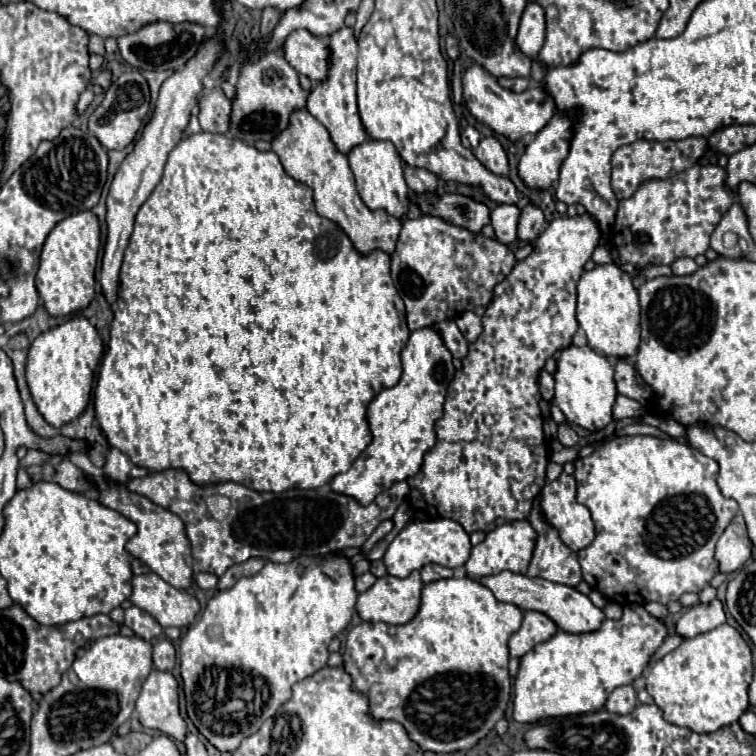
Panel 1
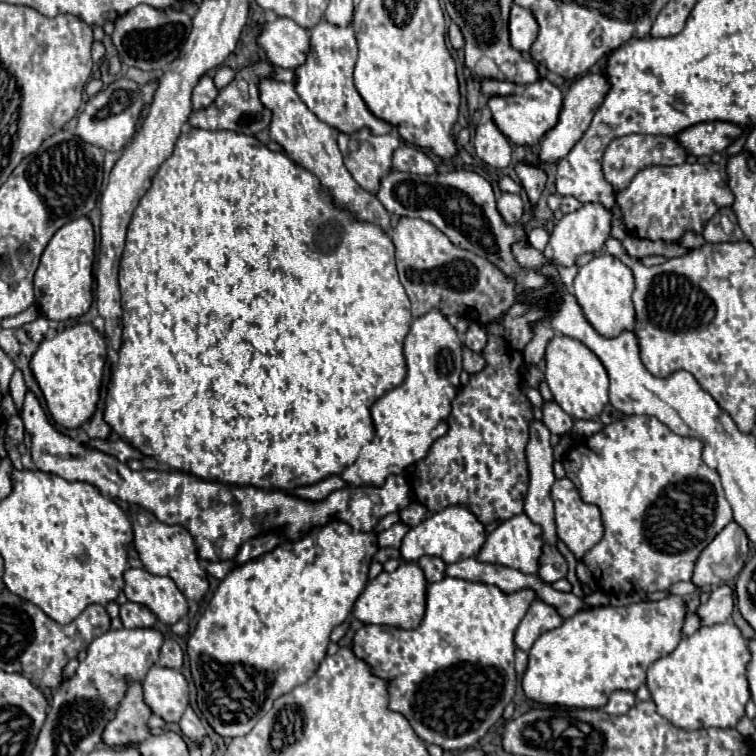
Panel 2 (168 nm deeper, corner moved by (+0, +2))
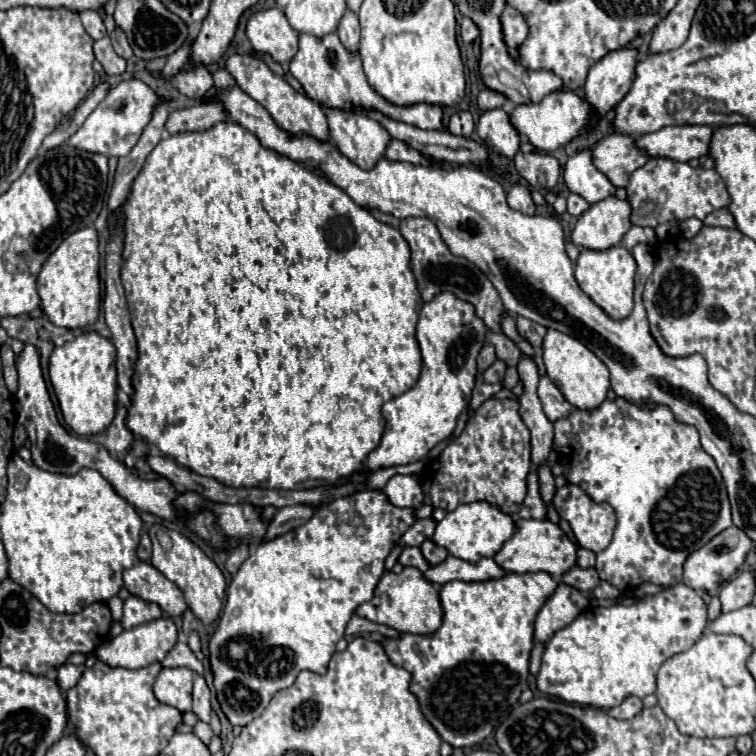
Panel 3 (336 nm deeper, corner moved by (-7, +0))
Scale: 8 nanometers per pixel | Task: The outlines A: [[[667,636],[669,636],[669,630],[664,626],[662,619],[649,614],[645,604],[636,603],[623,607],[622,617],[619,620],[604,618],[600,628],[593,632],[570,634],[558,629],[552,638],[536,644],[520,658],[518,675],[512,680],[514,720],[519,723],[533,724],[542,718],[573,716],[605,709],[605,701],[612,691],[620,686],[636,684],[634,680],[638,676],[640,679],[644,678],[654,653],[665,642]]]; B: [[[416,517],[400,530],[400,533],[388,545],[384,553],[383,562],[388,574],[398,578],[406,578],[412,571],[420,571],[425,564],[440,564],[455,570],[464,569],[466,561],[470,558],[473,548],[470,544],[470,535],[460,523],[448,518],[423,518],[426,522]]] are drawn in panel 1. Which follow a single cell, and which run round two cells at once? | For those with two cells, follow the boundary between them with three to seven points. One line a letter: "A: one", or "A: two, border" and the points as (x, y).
A: one
B: one

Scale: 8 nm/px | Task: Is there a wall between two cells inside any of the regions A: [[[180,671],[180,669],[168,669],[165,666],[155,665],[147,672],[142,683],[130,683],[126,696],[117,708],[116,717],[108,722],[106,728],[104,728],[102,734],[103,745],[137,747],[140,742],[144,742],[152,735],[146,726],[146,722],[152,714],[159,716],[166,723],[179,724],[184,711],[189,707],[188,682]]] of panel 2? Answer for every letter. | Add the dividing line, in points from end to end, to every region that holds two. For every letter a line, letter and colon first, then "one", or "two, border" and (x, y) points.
A: two, border (141, 683), (143, 701), (152, 713)

